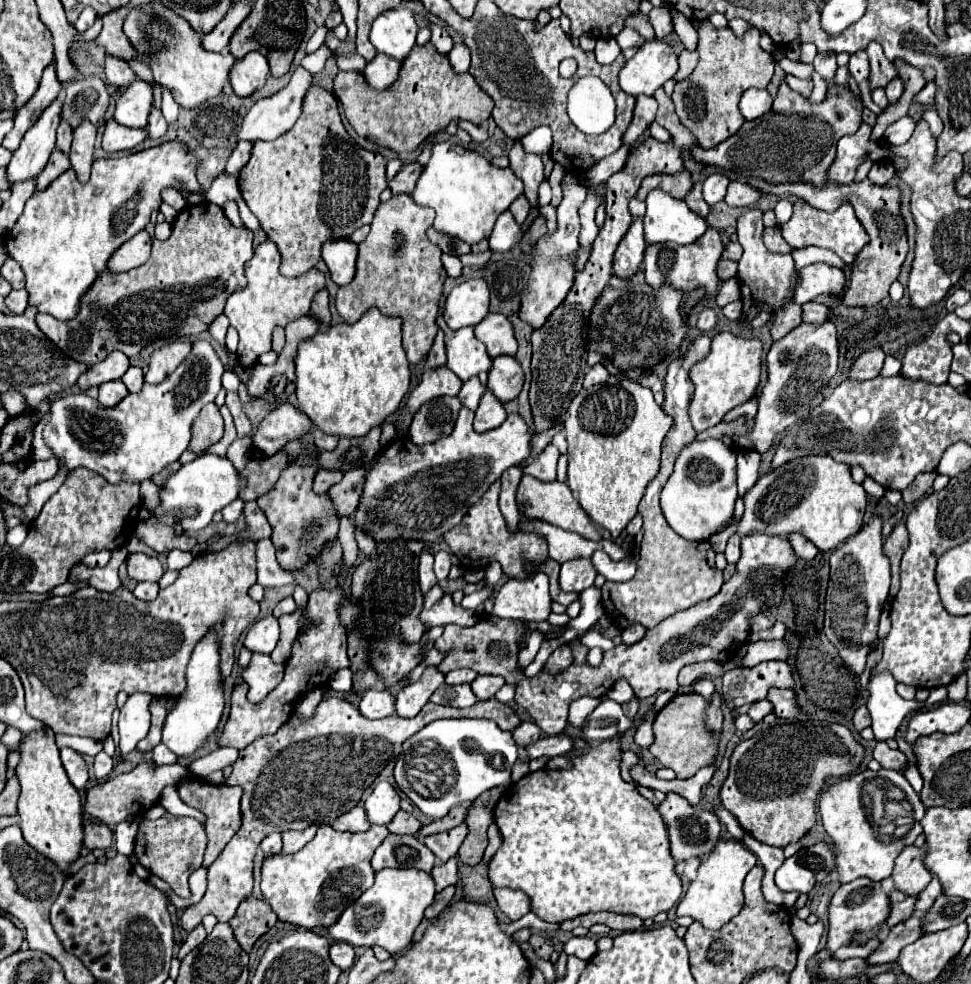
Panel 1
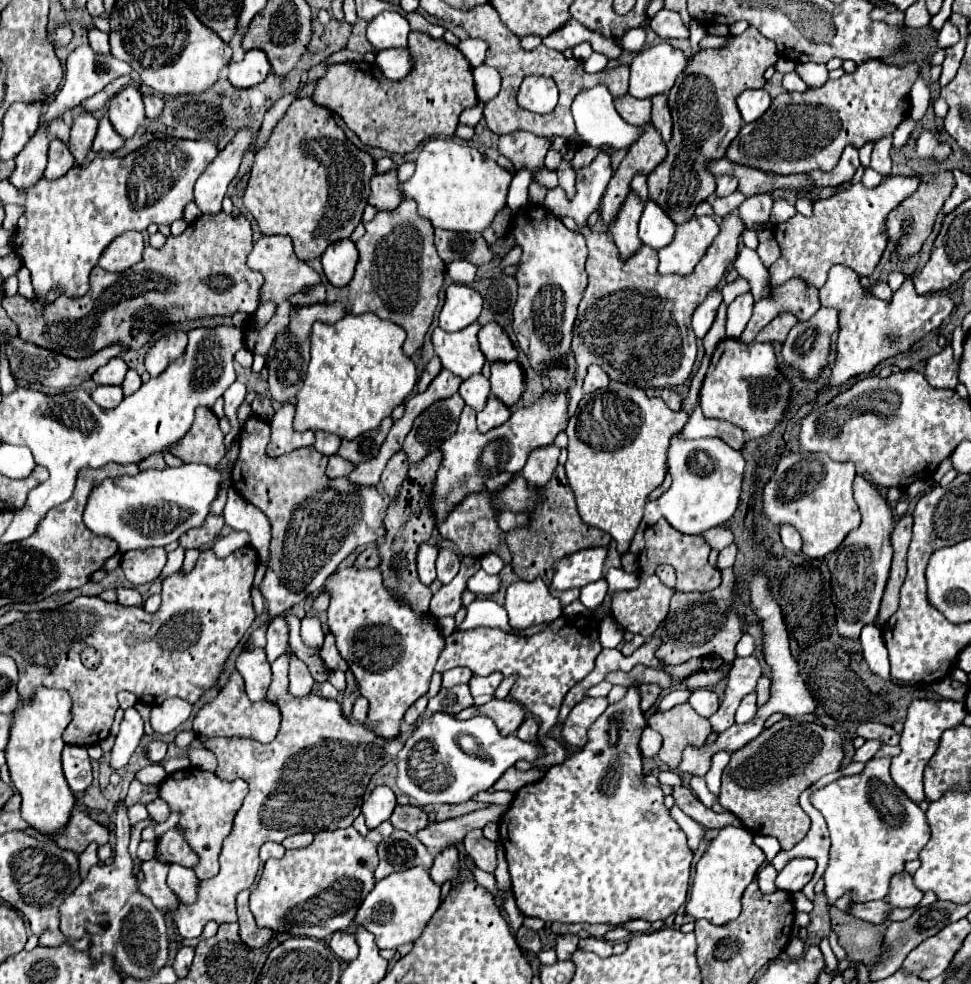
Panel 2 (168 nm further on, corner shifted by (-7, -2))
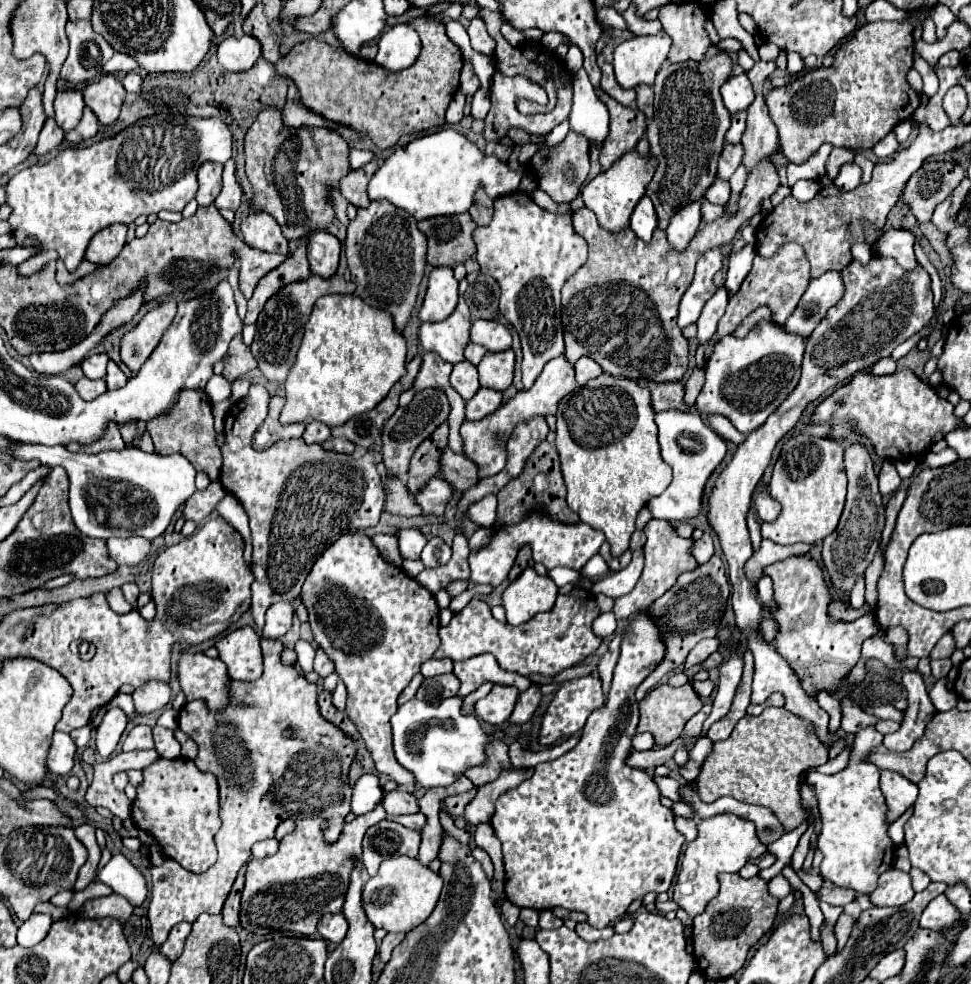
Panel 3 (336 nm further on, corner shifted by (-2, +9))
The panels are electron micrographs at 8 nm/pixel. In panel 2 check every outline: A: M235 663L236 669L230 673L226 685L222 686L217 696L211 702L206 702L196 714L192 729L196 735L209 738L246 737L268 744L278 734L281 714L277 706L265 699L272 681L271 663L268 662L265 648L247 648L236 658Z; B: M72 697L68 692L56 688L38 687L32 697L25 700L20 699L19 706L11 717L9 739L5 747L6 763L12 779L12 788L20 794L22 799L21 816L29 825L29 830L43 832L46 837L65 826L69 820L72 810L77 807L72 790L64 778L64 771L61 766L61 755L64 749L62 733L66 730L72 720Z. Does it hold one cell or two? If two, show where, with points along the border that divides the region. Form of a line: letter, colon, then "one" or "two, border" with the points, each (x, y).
A: two, border (235, 670), (243, 681), (247, 697), (253, 701), (264, 699)
B: one

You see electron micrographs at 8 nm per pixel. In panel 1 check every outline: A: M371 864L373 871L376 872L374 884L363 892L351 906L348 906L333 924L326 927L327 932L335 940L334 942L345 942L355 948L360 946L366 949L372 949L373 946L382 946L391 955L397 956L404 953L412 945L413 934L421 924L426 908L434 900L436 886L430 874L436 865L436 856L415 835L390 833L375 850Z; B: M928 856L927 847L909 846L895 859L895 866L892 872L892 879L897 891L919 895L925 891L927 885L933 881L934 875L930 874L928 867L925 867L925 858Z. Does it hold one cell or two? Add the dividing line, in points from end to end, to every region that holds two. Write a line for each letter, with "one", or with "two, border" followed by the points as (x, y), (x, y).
A: two, border (376, 872), (384, 867), (411, 867), (429, 874)
B: one

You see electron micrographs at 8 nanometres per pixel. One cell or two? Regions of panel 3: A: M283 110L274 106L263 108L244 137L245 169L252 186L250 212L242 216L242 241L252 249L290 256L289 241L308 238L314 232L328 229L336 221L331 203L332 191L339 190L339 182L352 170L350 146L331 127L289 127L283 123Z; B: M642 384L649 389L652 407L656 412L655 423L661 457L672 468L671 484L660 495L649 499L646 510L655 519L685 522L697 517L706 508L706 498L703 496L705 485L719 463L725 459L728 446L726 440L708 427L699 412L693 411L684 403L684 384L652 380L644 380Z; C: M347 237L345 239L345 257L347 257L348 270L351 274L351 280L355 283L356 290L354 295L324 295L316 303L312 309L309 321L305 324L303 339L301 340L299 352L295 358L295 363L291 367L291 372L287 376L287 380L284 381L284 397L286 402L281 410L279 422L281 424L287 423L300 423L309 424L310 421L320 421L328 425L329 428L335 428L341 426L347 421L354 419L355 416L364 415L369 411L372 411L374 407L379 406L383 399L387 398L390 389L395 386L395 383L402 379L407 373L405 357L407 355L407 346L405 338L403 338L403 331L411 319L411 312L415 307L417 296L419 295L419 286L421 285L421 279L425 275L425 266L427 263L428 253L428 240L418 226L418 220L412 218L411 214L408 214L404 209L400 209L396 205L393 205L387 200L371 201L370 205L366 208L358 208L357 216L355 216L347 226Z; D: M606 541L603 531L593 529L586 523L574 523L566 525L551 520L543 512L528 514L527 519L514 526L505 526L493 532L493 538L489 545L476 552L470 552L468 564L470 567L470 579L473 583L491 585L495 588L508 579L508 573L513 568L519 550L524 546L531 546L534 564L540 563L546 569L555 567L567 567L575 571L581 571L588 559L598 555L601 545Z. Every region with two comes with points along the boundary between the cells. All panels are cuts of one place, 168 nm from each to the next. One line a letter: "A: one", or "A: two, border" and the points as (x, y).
A: two, border (250, 212), (261, 211), (269, 214), (279, 225), (280, 231), (288, 241)
B: two, border (691, 410), (671, 408), (656, 412)
C: two, border (353, 295), (358, 296), (373, 307), (384, 310), (392, 318), (394, 328), (401, 334)
D: one

